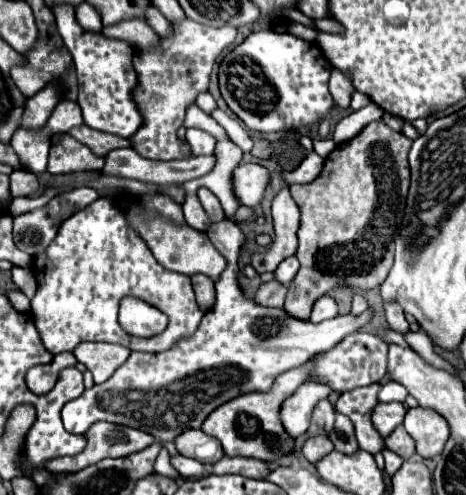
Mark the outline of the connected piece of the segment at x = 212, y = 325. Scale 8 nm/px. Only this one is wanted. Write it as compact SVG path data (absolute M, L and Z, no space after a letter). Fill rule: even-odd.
M228 255L228 265L220 281L216 283L216 303L202 317L202 323L196 329L196 333L186 339L180 339L174 347L170 347L164 353L156 353L156 355L132 353L108 381L104 381L102 385L94 385L92 389L86 389L78 399L72 399L70 403L64 405L62 409L64 427L70 433L82 435L84 431L88 431L92 423L110 421L110 423L118 423L118 425L126 425L126 427L134 427L144 433L150 433L158 441L174 441L176 435L180 435L186 429L200 429L202 421L222 403L250 391L268 391L276 375L288 369L300 367L302 363L306 363L320 351L328 351L328 347L334 347L336 343L340 343L344 335L358 331L372 317L368 309L360 317L344 315L344 317L328 319L318 325L310 321L292 319L282 309L260 307L254 303L254 299L246 299L236 281L238 273L240 269L236 265L236 255Z

